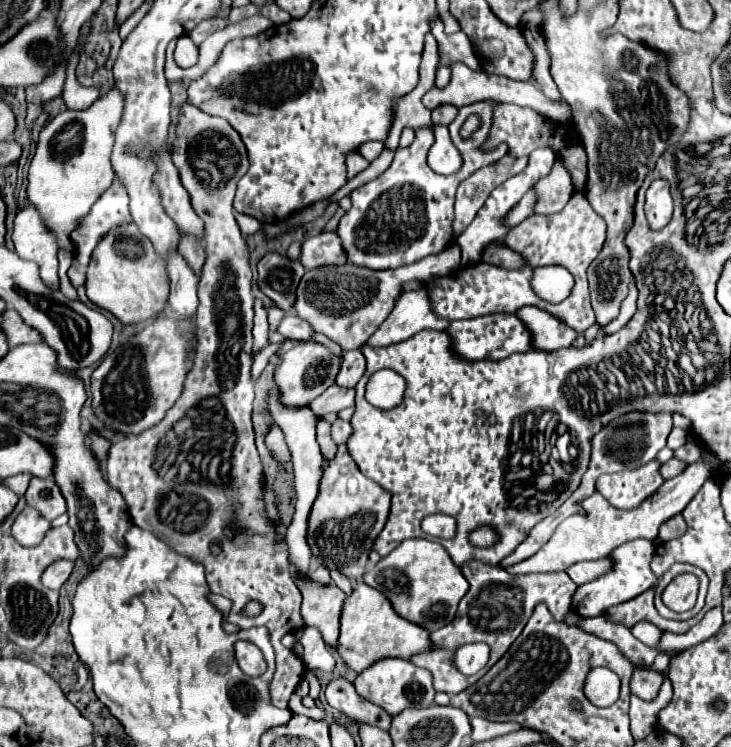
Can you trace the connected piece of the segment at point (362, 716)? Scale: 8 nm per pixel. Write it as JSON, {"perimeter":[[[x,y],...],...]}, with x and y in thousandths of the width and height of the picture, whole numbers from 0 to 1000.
{"perimeter":[[[456,909],[445,920],[445,933],[453,946],[464,949],[466,954],[472,954],[477,963],[483,963],[488,968],[510,971],[524,979],[535,976],[535,957],[527,954],[521,946],[494,936],[488,930],[486,920],[472,909]]]}

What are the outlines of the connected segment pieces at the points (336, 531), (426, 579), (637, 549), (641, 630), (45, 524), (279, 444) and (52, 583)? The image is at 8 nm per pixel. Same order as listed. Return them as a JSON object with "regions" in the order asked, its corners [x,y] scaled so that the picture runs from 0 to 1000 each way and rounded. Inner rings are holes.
{"regions":[[[[464,596],[461,606],[456,614],[450,614],[442,625],[442,636],[436,644],[436,663],[425,679],[423,687],[423,697],[420,697],[420,727],[425,732],[425,743],[431,751],[436,751],[439,756],[445,756],[450,764],[464,764],[466,770],[472,770],[480,778],[494,778],[497,767],[499,767],[499,756],[505,748],[505,740],[510,735],[510,724],[516,722],[516,716],[524,711],[527,700],[529,700],[529,689],[532,689],[532,660],[527,655],[521,655],[513,644],[502,641],[499,636],[491,633],[486,617],[477,612],[475,598]],[[486,639],[488,641],[488,657],[477,660],[475,655],[475,644]]],[[[581,722],[551,724],[540,738],[535,738],[499,767],[499,780],[521,791],[551,829],[579,837],[587,845],[598,845],[620,831],[631,799],[642,788],[639,775],[617,751],[614,740],[609,740],[601,727],[590,727]]],[[[871,722],[871,724],[860,724],[855,730],[847,730],[844,735],[839,736],[834,746],[840,750],[841,756],[836,759],[833,767],[800,780],[800,783],[792,783],[787,797],[784,797],[784,818],[798,823],[798,826],[819,826],[830,813],[839,813],[839,810],[847,810],[858,802],[866,802],[871,799],[874,794],[885,791],[885,788],[896,788],[896,813],[902,818],[904,826],[912,826],[912,829],[945,829],[948,823],[953,823],[964,810],[964,794],[967,794],[967,770],[956,762],[956,759],[948,759],[943,754],[923,754],[918,762],[904,772],[899,775],[888,759],[891,754],[891,746],[893,746],[893,727],[885,724],[885,722]],[[929,767],[948,767],[956,772],[959,783],[956,783],[956,799],[953,799],[952,813],[943,815],[943,818],[934,821],[923,821],[918,815],[912,815],[904,805],[904,791],[910,788],[910,783]]],[[[885,831],[871,834],[871,837],[863,842],[863,847],[866,847],[866,853],[871,853],[871,855],[874,855],[877,861],[882,861],[885,866],[899,866],[899,863],[902,863],[902,855],[904,855],[904,850],[907,850],[904,842],[899,842],[896,837],[891,837],[891,834],[885,834]]],[[[34,679],[34,681],[23,689],[23,695],[21,695],[21,700],[18,700],[18,705],[15,705],[15,716],[18,716],[29,730],[45,732],[45,730],[56,727],[56,722],[59,722],[62,714],[67,711],[67,705],[70,705],[67,697],[62,697],[62,695],[51,687],[51,681]]],[[[379,569],[371,572],[368,582],[365,582],[365,598],[373,604],[373,609],[384,617],[384,620],[395,620],[398,617],[398,609],[395,609],[395,601],[393,601],[393,593],[387,588],[387,580]]],[[[75,751],[73,756],[67,756],[67,762],[62,762],[56,778],[67,788],[83,788],[83,783],[92,778],[97,762],[100,762],[97,751]]]]}

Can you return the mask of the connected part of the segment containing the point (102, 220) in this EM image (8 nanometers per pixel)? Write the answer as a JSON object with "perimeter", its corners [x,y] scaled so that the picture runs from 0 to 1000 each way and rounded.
{"perimeter":[[[160,237],[155,248],[138,261],[138,266],[124,277],[122,288],[111,293],[108,307],[100,312],[103,328],[105,328],[105,352],[111,360],[119,357],[122,344],[127,333],[133,331],[133,323],[163,299],[176,299],[176,264],[171,264],[171,253],[160,248]]]}

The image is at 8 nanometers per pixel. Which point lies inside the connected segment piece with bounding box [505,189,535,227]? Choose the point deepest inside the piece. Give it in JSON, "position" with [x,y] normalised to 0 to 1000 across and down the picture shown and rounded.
{"position":[717,278]}

